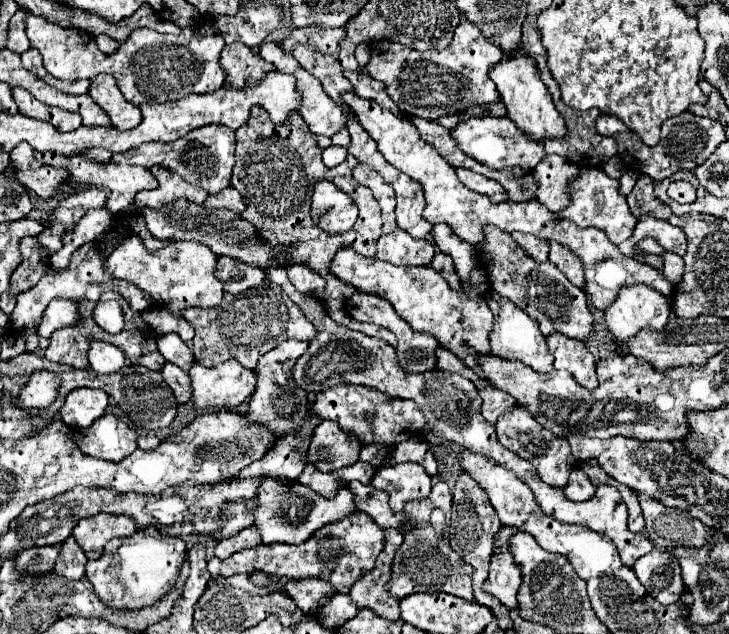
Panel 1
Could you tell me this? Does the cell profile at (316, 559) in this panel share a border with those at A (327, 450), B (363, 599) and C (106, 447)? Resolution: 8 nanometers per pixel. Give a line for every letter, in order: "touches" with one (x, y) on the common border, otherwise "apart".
A: apart
B: touches (374, 563)
C: apart

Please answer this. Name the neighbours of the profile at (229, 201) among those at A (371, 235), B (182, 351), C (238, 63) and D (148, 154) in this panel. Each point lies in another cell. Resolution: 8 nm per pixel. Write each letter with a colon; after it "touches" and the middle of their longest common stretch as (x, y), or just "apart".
A: touches (241, 197)
B: apart
C: apart
D: touches (220, 191)

